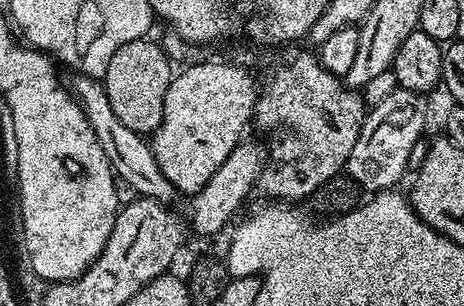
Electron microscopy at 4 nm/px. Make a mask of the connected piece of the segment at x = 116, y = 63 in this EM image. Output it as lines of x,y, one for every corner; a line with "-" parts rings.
143,37
131,40
131,44
123,44
123,48
119,48
119,52
111,56
111,64
107,64
103,79
107,100
111,100
111,108
116,116
132,132
142,136
152,135
161,123
163,96
167,94
175,73
174,63
169,55
158,43
156,46
149,41
148,37

